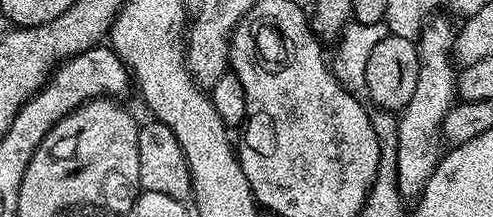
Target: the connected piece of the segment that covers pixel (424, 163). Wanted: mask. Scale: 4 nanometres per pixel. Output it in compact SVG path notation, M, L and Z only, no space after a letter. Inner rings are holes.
M441 16L429 17L420 31L418 51L420 54L420 71L418 88L410 96L410 104L399 115L396 131L398 148L396 149L396 183L400 197L404 200L419 199L424 186L436 170L442 157L442 127L448 111L454 106L456 93L457 67L454 65L454 50L458 37L457 27L452 27Z

